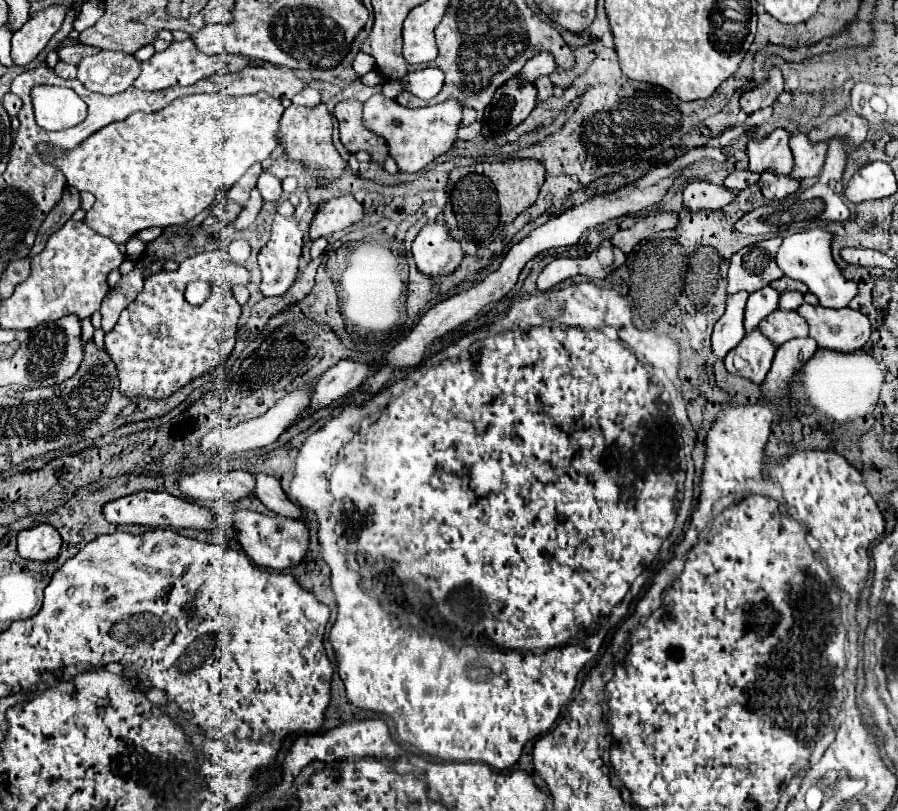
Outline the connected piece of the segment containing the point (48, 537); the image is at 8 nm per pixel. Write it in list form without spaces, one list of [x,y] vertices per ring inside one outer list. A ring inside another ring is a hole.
[[[36,525],[18,533],[18,555],[30,561],[48,563],[54,561],[60,553],[62,539],[52,525]]]

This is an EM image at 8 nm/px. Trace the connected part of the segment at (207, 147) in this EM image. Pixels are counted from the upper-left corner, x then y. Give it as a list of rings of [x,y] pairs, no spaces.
[[[268,93],[242,97],[188,95],[172,101],[158,113],[132,113],[124,121],[106,125],[76,149],[60,149],[60,155],[52,155],[54,167],[64,173],[70,187],[90,191],[96,197],[84,223],[120,245],[142,229],[184,225],[208,209],[222,187],[230,189],[254,163],[270,157],[278,145],[276,133],[282,113],[282,103]]]

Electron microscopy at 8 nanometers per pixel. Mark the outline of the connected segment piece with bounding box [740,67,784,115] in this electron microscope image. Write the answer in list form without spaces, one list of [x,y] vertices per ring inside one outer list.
[[[778,67],[770,69],[770,77],[766,83],[762,83],[756,89],[750,89],[748,93],[744,93],[740,97],[740,109],[746,115],[752,115],[760,109],[766,109],[770,105],[774,105],[774,101],[780,97],[780,93],[784,91],[784,79]]]

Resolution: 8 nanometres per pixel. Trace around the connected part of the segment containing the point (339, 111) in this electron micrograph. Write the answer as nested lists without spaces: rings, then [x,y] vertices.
[[[348,99],[336,105],[334,117],[340,125],[340,141],[350,153],[368,151],[372,155],[372,161],[384,163],[388,157],[388,147],[384,139],[370,133],[362,123],[362,103],[356,99]]]

